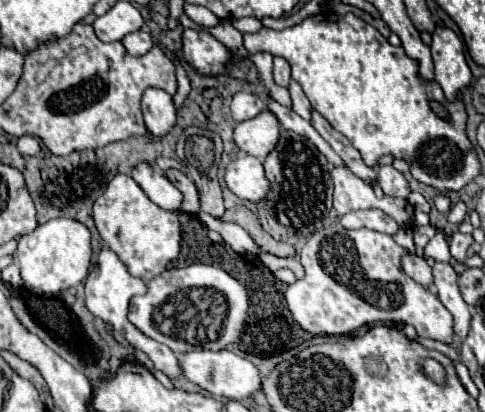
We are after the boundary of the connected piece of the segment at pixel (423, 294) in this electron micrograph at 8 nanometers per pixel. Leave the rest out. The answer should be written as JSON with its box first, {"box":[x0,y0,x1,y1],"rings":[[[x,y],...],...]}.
{"box":[287,224,455,344],"rings":[[[339,224],[323,228],[301,250],[305,276],[287,286],[287,308],[297,324],[315,336],[341,336],[371,322],[403,322],[415,326],[419,336],[449,344],[455,336],[453,316],[431,290],[405,276],[401,256],[403,248],[387,234],[367,228],[345,230]]]}

